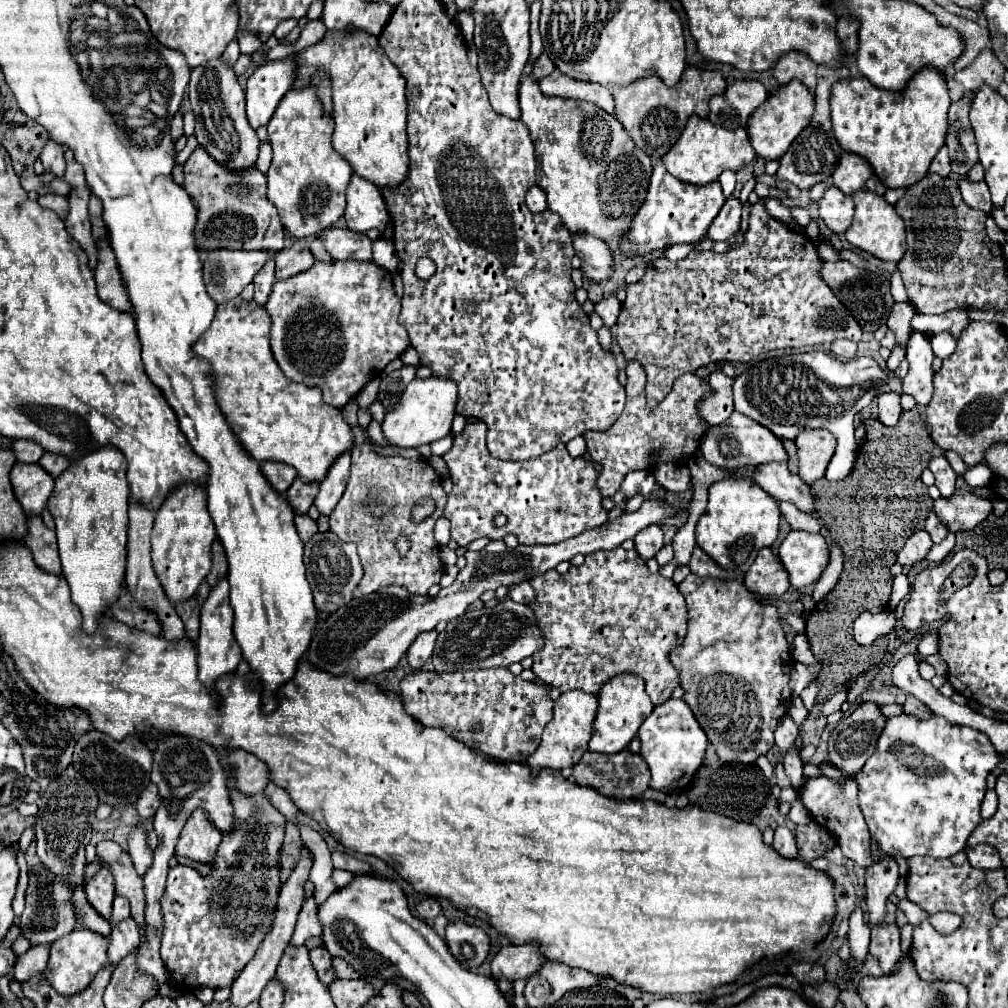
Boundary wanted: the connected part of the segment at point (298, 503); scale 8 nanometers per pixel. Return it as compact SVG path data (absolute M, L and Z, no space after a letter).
M296 478L294 484L290 486L290 490L286 492L286 498L296 514L306 514L308 508L312 506L316 494L318 494L318 484L314 484L314 482L304 484L300 478Z

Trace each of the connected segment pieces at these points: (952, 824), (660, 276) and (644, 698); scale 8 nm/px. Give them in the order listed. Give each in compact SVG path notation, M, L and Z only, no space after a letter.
M910 714L886 718L886 726L876 742L874 754L866 760L862 772L856 776L860 810L872 838L880 844L880 854L888 854L890 858L896 854L904 858L948 858L950 854L962 850L968 836L982 820L980 804L986 792L986 776L1000 760L1002 756L994 750L986 734L974 728L950 724L940 716L930 716L926 720L918 720Z
M762 200L750 208L748 230L744 232L742 246L724 254L710 250L690 252L678 262L670 262L666 258L652 260L644 278L626 286L628 296L616 322L616 340L626 360L638 360L648 374L648 406L658 406L670 394L676 378L708 366L710 362L750 362L770 350L830 344L838 338L860 342L860 324L818 276L822 264L824 262L820 260L812 240L806 234L788 230L782 222L770 218Z
M618 674L616 678L610 678L600 692L596 694L598 698L598 712L592 722L592 738L590 738L590 750L600 752L600 754L614 754L624 750L630 740L636 736L638 726L646 720L654 704L650 702L646 690L644 690L644 680L636 674Z

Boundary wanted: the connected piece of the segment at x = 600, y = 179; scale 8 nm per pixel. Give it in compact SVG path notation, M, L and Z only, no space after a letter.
M526 76L526 78L522 80L522 84L520 84L520 108L522 108L522 118L520 118L520 120L528 126L530 136L532 136L532 142L534 142L534 150L536 150L536 162L538 162L536 184L546 190L548 208L560 214L562 222L566 224L566 228L568 228L570 232L586 232L586 234L598 236L598 238L602 238L602 240L622 234L622 230L626 230L626 226L630 224L630 218L638 212L638 206L642 206L642 202L644 202L644 198L646 198L648 180L650 180L650 174L652 174L652 160L650 160L650 156L644 154L640 148L636 148L634 140L626 134L626 130L622 128L622 124L620 124L612 114L604 112L602 108L598 108L598 106L592 104L592 102L570 100L570 98L558 98L558 96L546 96L546 94L542 94L540 84L538 84L538 80L536 80L534 76Z

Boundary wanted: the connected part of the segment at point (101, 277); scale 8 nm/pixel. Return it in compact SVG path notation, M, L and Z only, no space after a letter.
M106 240L98 244L98 266L94 270L98 296L116 310L132 312L132 304L126 292L126 284L122 282L122 274L118 270L116 256Z

